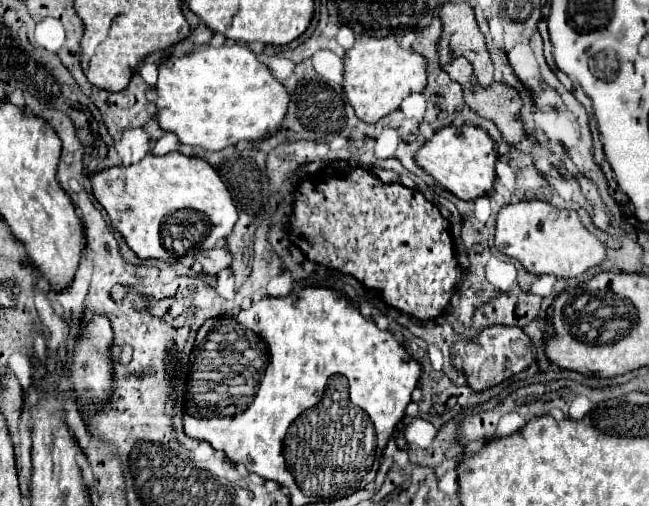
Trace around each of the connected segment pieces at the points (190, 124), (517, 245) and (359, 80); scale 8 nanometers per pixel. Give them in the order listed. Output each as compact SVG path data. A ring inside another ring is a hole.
M231 44L221 48L201 48L185 56L169 56L159 64L159 78L155 84L157 92L157 122L165 132L177 134L181 144L199 146L203 150L223 150L235 146L239 140L255 142L275 132L287 112L289 94L281 82L277 82L271 70L257 60L257 56L243 44Z
M521 200L499 210L495 222L495 248L521 262L531 274L575 278L605 260L607 248L583 228L575 210L563 210L541 200Z
M359 36L343 56L343 90L351 102L355 114L369 124L375 124L379 118L397 110L405 96L421 92L427 84L427 62L411 50L405 50L391 38L367 38Z

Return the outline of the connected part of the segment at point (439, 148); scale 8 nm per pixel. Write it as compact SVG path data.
M445 126L435 130L433 138L417 150L415 162L457 198L475 200L493 188L497 150L489 134L479 126Z

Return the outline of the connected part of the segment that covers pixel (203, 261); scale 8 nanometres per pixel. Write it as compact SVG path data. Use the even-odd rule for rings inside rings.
M223 246L203 250L203 254L197 254L197 260L203 266L203 274L217 274L219 270L231 266L231 254Z

